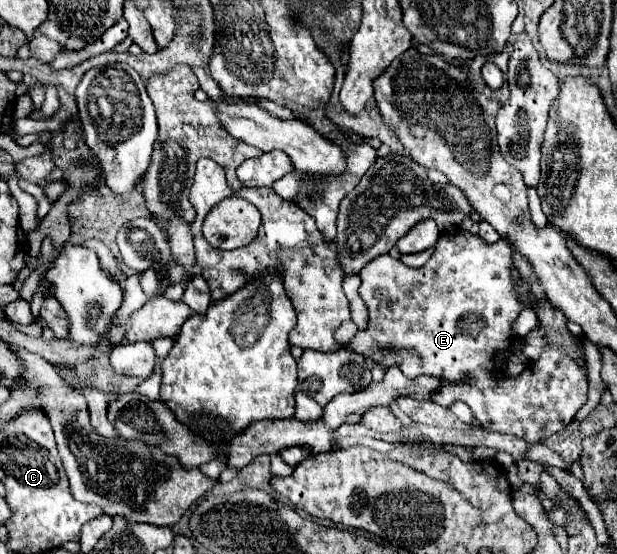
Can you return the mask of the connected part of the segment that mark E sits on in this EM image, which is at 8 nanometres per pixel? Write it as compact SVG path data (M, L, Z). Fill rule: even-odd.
M461 227L441 233L431 259L419 269L407 267L391 255L379 255L359 273L363 279L359 295L369 309L369 325L349 341L349 347L359 355L375 359L383 369L397 365L409 379L417 379L419 375L435 375L437 379L443 379L443 387L435 391L433 399L437 405L451 407L455 401L463 401L471 407L475 421L481 427L521 437L529 445L539 445L553 433L565 429L579 407L587 403L587 375L561 347L543 347L541 359L529 361L515 377L503 371L511 353L511 339L507 337L513 323L507 323L507 319L517 319L521 311L509 275L511 267L511 247L503 239L489 245ZM463 375L467 375L471 383L459 383Z

